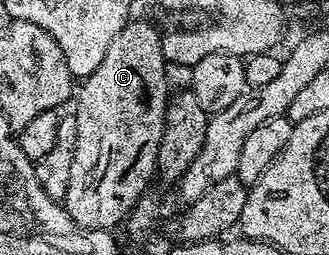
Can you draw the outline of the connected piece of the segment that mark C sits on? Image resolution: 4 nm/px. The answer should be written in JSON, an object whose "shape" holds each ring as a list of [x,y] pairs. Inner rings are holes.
{"shape":[[[130,19],[123,31],[111,39],[103,63],[80,82],[75,97],[79,143],[75,147],[75,163],[71,166],[71,180],[67,183],[63,202],[68,220],[73,220],[76,228],[116,230],[116,225],[120,221],[122,224],[138,201],[146,196],[148,189],[145,188],[157,172],[160,136],[163,135],[166,104],[171,96],[171,87],[165,80],[166,64],[162,34],[157,33],[149,21]]]}

